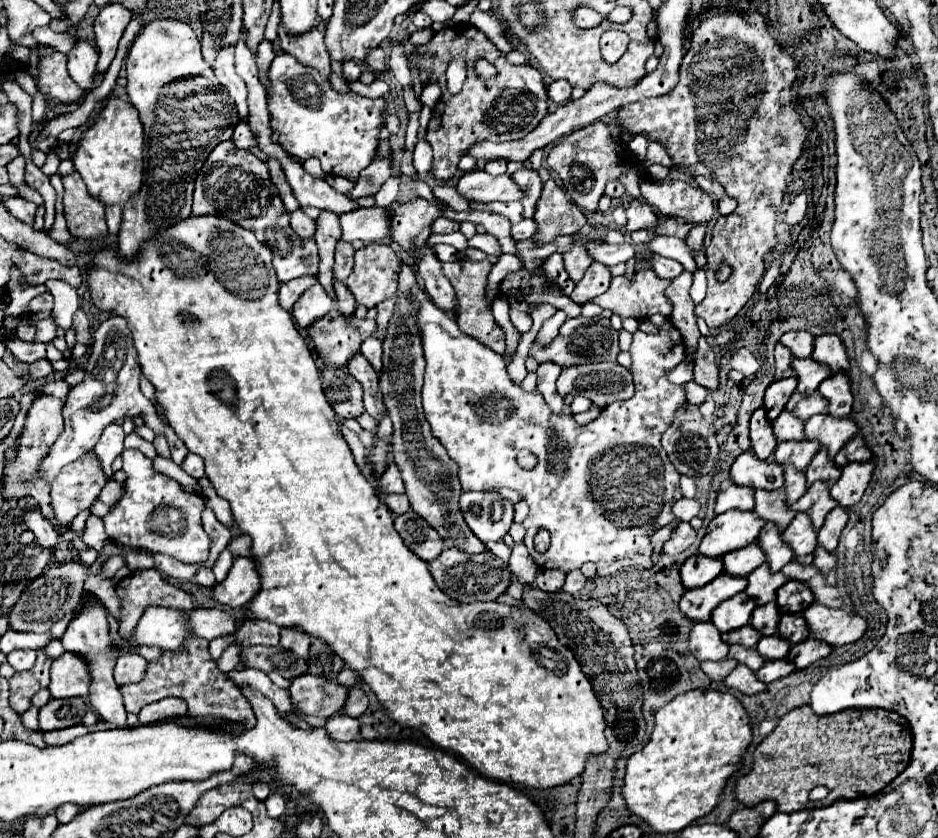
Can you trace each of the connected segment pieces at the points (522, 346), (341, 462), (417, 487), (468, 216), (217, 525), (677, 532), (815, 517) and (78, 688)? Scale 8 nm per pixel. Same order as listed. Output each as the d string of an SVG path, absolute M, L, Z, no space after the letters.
M529 330L521 342L519 342L519 348L517 348L517 354L515 358L507 364L507 374L511 378L511 382L523 382L523 378L527 376L527 370L525 370L525 358L527 358L527 350L529 350L529 342L533 342L533 338L537 336L537 330Z
M191 216L191 218L187 218L185 222L179 222L179 224L175 224L173 228L167 228L165 232L161 232L159 238L147 242L147 244L143 246L141 254L139 254L135 260L131 260L131 262L123 260L119 254L115 254L115 252L111 252L111 250L103 250L103 252L99 252L99 254L93 258L93 270L89 270L89 290L91 290L91 298L93 298L93 302L95 302L95 306L97 306L99 310L115 312L115 314L127 318L127 326L129 326L129 330L131 330L131 334L133 334L133 342L135 342L135 350L137 350L137 360L139 360L139 364L141 364L143 376L145 376L145 378L155 386L155 390L157 390L157 402L159 402L159 406L163 408L163 414L165 414L167 422L171 424L171 428L175 430L175 434L185 442L185 446L189 448L189 452L195 452L195 454L199 454L199 456L203 458L203 462L205 462L205 476L207 476L209 482L213 484L215 492L231 504L233 522L239 526L239 530L241 530L243 534L249 534L249 536L251 536L251 544L253 544L253 546L251 546L251 558L253 558L255 568L257 568L257 572L259 572L259 576L261 576L261 590L259 590L259 592L255 594L255 598L249 602L249 608L247 608L247 620L251 620L251 618L253 618L253 620L267 620L267 622L273 622L273 624L277 624L277 626L281 626L281 628L299 628L299 630L303 630L305 634L323 640L323 642L325 642L325 644L327 644L327 646L329 646L329 648L331 648L331 650L333 650L341 660L343 660L343 662L345 662L345 666L351 668L353 672L357 672L357 676L359 676L359 678L361 678L361 680L371 688L371 692L377 696L379 704L383 706L383 710L387 712L387 716L389 716L391 720L395 720L395 722L401 724L401 726L409 726L409 728L417 728L417 730L421 730L427 738L431 738L431 742L435 742L433 743L435 746L443 750L449 750L449 752L457 752L465 762L473 764L473 768L475 768L477 772L481 772L483 776L487 776L487 778L501 780L501 782L523 784L523 786L531 786L531 788L553 788L553 786L559 786L559 784L571 782L575 776L579 776L579 774L583 772L583 768L585 768L585 758L587 758L587 754L601 754L601 752L607 750L607 740L605 740L605 734L603 734L603 730L605 730L605 718L603 718L601 704L597 702L597 698L595 698L595 694L593 694L593 688L591 688L589 680L585 678L585 674L581 672L581 668L579 668L577 660L573 658L571 650L565 648L565 646L561 646L561 644L557 642L557 636L555 636L553 628L551 628L551 626L549 626L541 616L533 614L529 608L505 606L505 604L499 604L499 602L479 602L479 604L473 602L473 604L461 604L461 602L457 602L457 600L451 600L447 594L443 594L443 592L437 588L435 580L433 580L431 574L429 574L427 562L423 562L421 558L417 558L417 554L413 554L413 552L403 544L401 536L399 536L399 534L395 532L395 528L393 528L393 512L391 512L391 510L389 510L389 508L379 500L379 496L377 496L375 488L371 486L371 482L369 482L369 480L359 472L359 466L353 462L353 456L351 456L351 450L349 450L347 442L341 438L341 432L339 432L339 426L337 426L335 412L333 412L333 408L329 406L329 402L327 402L327 398L325 398L325 394L323 394L323 388L321 388L319 368L315 366L313 352L309 350L309 346L307 346L307 342L303 340L303 336L299 334L299 330L295 328L295 322L293 322L291 314L289 314L287 310L283 310L283 308L279 306L279 302L277 302L279 282L277 282L277 276L273 274L273 266L271 266L271 250L269 250L265 244L261 244L261 242L255 238L253 232L249 232L249 230L245 230L245 228L241 228L241 226L233 224L233 222L229 222L227 218L219 218L219 216Z
M397 302L397 314L393 314L389 322L389 336L383 342L383 370L379 374L379 390L393 422L393 460L403 474L413 510L421 514L421 518L425 518L447 544L467 553L486 552L486 545L471 530L460 530L466 529L466 522L451 522L451 516L459 516L457 502L461 484L457 476L457 462L453 462L443 450L441 442L433 438L429 422L425 420L421 406L423 370L425 360L421 354L421 340L417 338L417 326L413 326L413 310L409 310L405 302Z
M445 206L441 210L443 210L441 216L445 216L445 218L453 218L457 222L467 220L467 222L473 222L473 224L483 224L489 234L497 236L503 252L511 252L511 254L519 256L517 248L515 248L515 242L511 240L511 224L509 224L507 218L503 218L499 214L491 214L491 212L479 212L479 210L475 210L475 212L457 212L449 206Z
M205 508L205 512L203 512L203 528L211 536L211 554L209 554L209 560L205 562L205 566L211 568L215 558L219 556L219 552L225 550L227 542L231 540L231 528L221 524L209 508Z
M679 520L671 538L663 544L663 552L671 554L671 556L677 556L685 548L689 548L693 544L693 540L695 540L695 530L691 528L691 524L685 522L685 520Z
M815 482L793 506L789 506L789 510L805 512L811 518L813 528L819 530L823 526L823 520L825 520L827 512L833 510L835 506L837 504L829 496L829 486L825 482Z
M63 652L53 660L49 692L53 698L87 698L89 696L89 664L75 652Z

